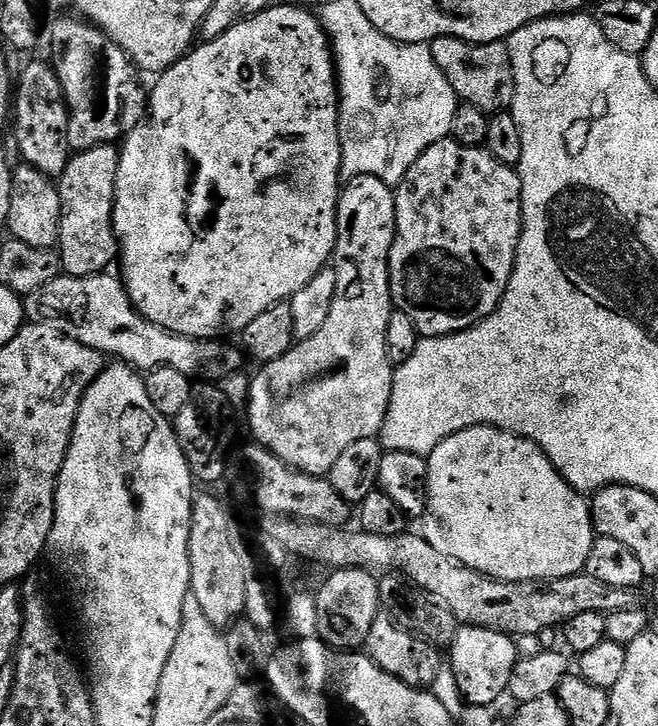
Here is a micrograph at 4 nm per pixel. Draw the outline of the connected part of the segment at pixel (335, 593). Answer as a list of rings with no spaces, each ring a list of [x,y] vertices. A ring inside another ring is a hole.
[[[342,568],[329,576],[332,577],[321,586],[320,592],[315,593],[319,639],[337,650],[363,649],[374,618],[382,612],[377,577],[363,568]]]

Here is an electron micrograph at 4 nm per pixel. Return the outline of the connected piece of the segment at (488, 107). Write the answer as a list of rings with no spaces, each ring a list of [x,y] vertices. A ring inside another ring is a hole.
[[[440,36],[431,41],[430,47],[434,62],[438,62],[442,74],[446,74],[450,86],[463,103],[478,106],[478,110],[489,114],[511,109],[516,83],[507,43],[475,44],[456,36]]]

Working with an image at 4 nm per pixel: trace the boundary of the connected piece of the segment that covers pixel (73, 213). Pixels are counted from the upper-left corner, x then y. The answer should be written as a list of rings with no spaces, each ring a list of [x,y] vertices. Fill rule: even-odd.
[[[103,144],[85,152],[77,152],[69,159],[64,173],[58,178],[62,218],[60,219],[60,267],[69,276],[99,276],[107,273],[108,268],[118,256],[118,241],[112,225],[114,202],[116,201],[116,175],[120,161],[120,148]]]

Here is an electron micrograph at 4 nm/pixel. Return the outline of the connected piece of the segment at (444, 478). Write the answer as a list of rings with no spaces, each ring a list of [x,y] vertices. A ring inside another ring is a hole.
[[[479,424],[461,432],[455,432],[445,440],[440,440],[438,446],[427,456],[428,461],[428,508],[422,517],[424,529],[422,535],[434,550],[446,554],[446,558],[465,564],[468,568],[478,570],[482,574],[492,576],[496,580],[553,580],[566,578],[584,571],[586,562],[590,558],[590,546],[594,539],[592,527],[592,510],[589,501],[581,493],[564,481],[560,471],[553,466],[550,458],[532,440],[518,436],[514,432],[507,432],[504,428],[494,428],[490,424]]]

